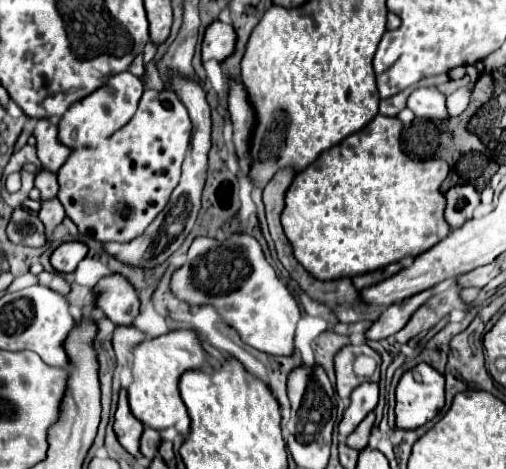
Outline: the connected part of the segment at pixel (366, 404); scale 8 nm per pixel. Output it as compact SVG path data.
M361 383L351 393L351 403L345 409L345 415L339 423L339 435L345 439L353 429L367 417L369 411L375 409L379 397L379 385L377 383Z

